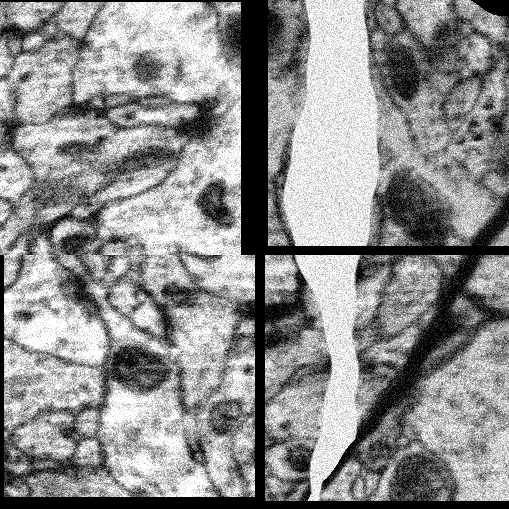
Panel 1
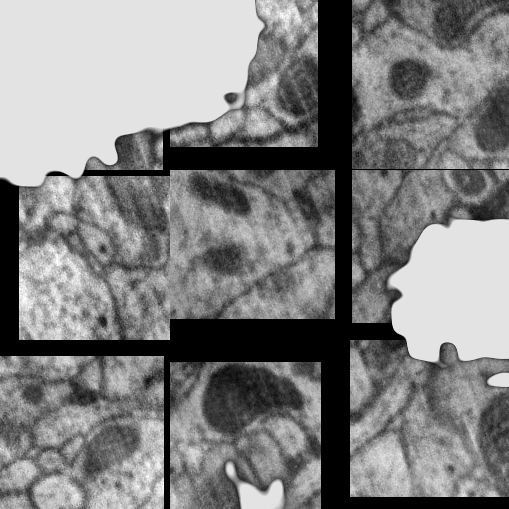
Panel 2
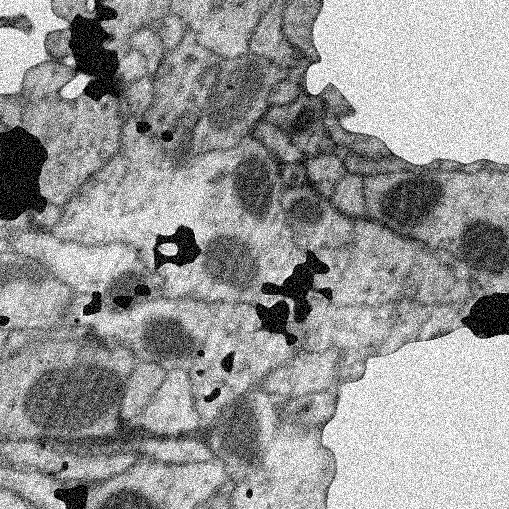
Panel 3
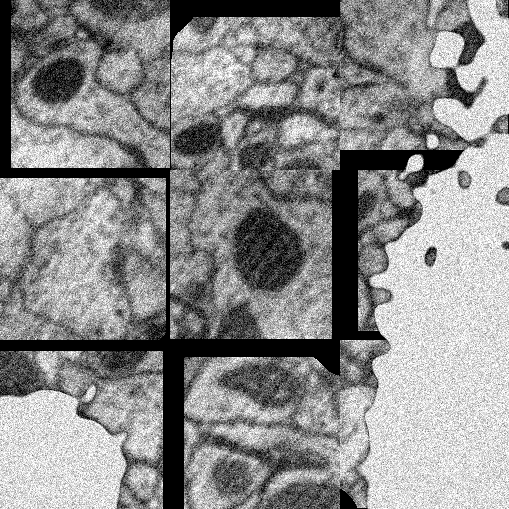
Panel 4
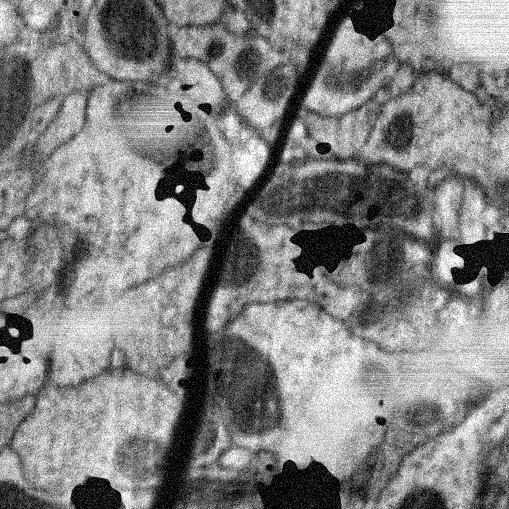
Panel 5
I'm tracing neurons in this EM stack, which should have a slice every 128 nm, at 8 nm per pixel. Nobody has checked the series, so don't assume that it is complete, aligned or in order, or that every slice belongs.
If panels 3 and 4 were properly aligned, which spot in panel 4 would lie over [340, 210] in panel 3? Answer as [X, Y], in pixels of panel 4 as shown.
[154, 461]

